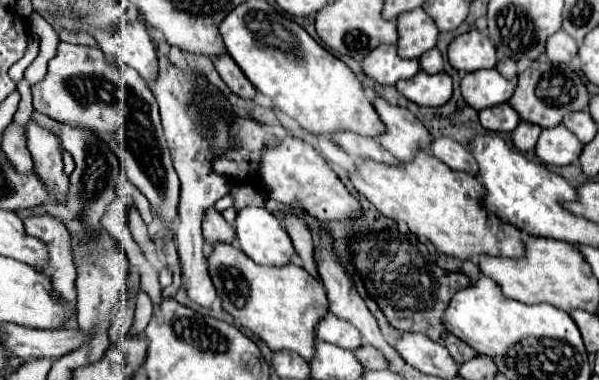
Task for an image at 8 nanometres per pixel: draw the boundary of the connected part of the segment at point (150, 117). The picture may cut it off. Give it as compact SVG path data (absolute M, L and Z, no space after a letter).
M59 43L57 55L49 61L47 65L47 77L33 87L33 107L45 115L49 115L55 121L67 123L71 127L83 127L93 131L97 137L107 137L115 139L113 141L103 141L111 147L115 147L113 153L117 153L123 173L129 177L129 181L149 199L151 205L157 209L157 217L161 217L161 241L159 247L165 255L165 261L169 267L173 267L173 285L163 289L163 297L173 297L181 285L181 269L179 269L179 257L175 251L175 241L173 241L173 219L177 215L177 203L179 203L179 179L173 169L171 153L163 135L161 119L159 119L159 105L147 87L147 83L135 73L133 73L133 87L121 79L121 71L117 65L109 65L105 61L105 55L97 47L87 47L87 45L71 45L71 43Z

